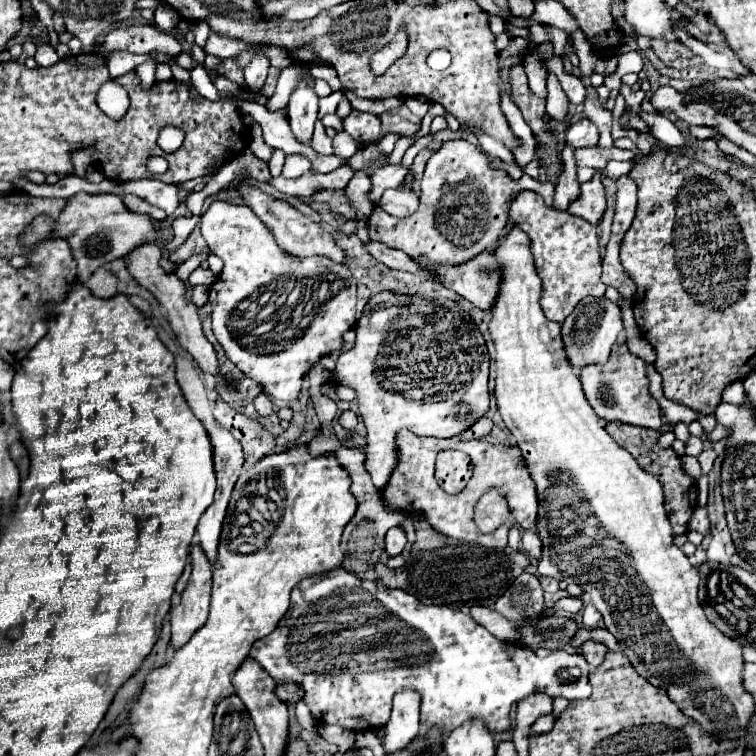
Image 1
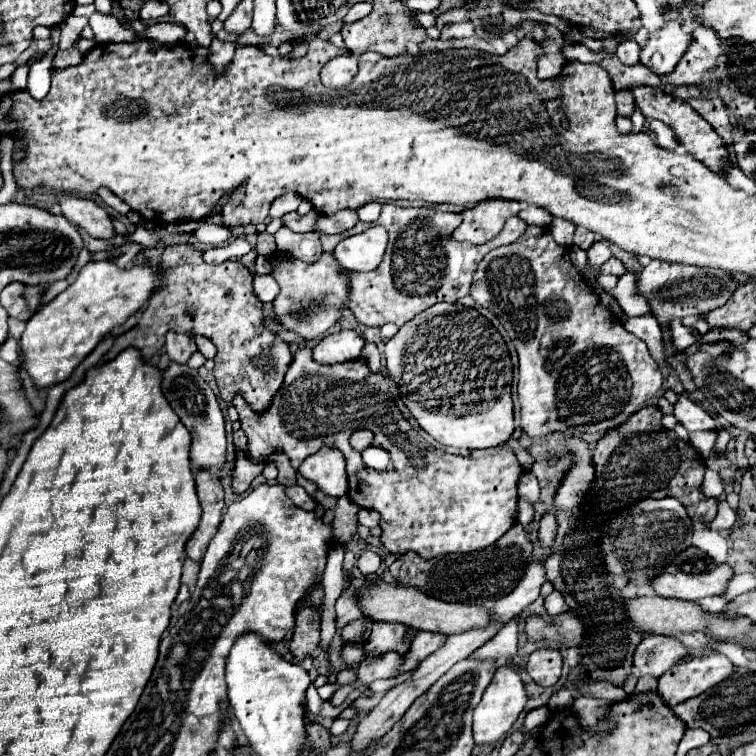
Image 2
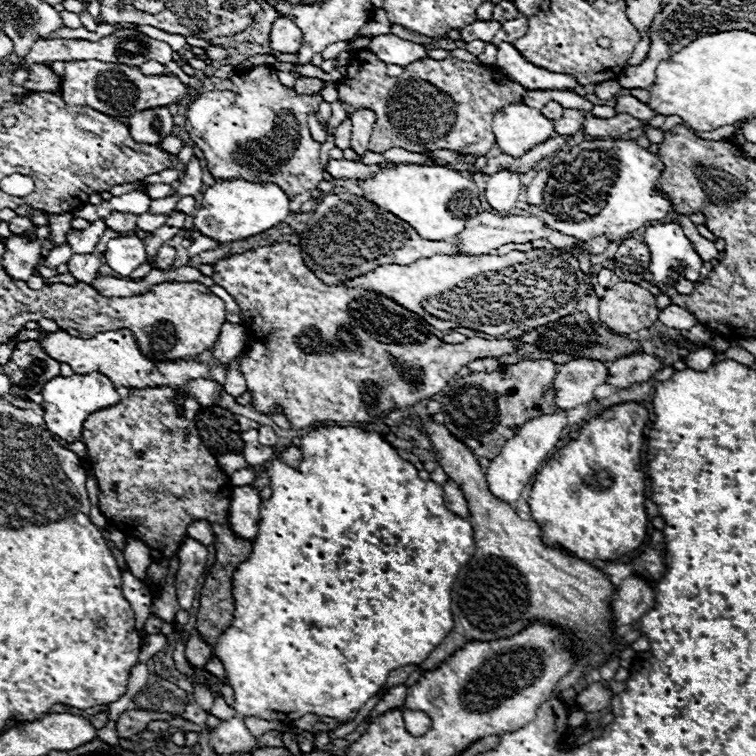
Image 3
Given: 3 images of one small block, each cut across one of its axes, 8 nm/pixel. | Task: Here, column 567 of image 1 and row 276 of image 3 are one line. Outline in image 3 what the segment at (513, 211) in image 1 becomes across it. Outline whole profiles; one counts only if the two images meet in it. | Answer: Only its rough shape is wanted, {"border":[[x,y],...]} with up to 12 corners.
{"border":[[290,242],[214,264],[252,408],[370,422],[516,338],[448,344]]}

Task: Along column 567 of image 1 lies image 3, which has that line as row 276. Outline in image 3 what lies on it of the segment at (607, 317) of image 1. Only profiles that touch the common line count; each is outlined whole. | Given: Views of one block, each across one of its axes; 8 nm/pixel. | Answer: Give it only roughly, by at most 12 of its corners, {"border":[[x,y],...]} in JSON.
{"border":[[328,194],[300,232],[326,284],[378,264],[460,254],[352,194]]}

